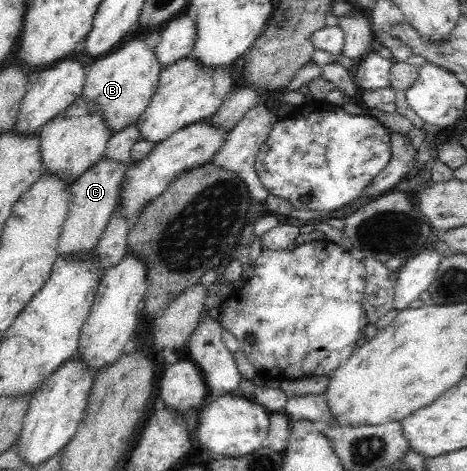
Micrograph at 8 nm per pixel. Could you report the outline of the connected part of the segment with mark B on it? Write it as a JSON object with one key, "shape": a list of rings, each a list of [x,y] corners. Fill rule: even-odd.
{"shape":[[[139,30],[136,35],[123,38],[121,44],[110,53],[92,60],[81,96],[103,113],[107,129],[111,129],[111,136],[132,122],[137,122],[157,90],[163,69],[155,49],[147,46],[150,33]]]}

